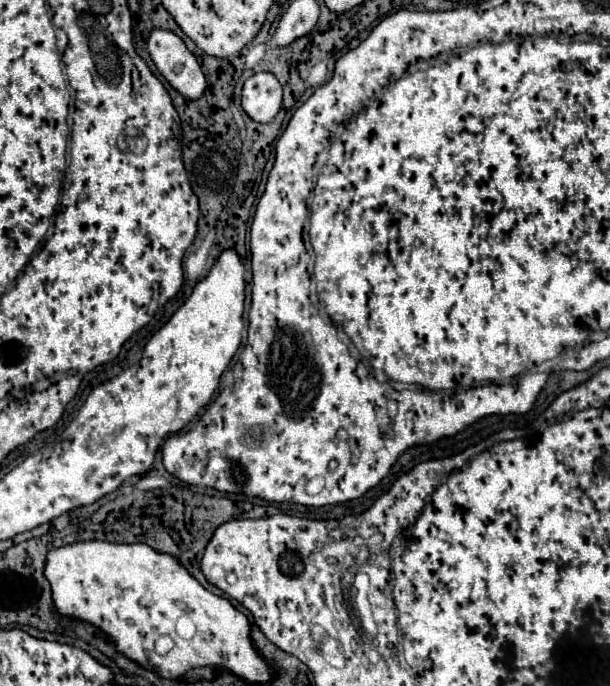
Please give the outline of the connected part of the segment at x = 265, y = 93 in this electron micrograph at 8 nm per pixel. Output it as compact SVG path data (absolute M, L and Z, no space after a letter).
M255 73L243 85L243 109L257 123L269 123L281 109L281 85L271 73Z

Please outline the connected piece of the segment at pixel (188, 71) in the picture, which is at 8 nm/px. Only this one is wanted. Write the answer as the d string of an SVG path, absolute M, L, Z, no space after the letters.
M151 29L147 51L167 83L183 97L199 99L203 95L205 75L179 35L167 29Z

